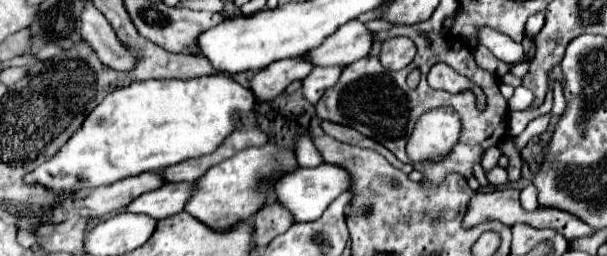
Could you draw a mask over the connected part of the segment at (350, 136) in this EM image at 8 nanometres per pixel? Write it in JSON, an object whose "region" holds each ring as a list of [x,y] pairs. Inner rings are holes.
{"region":[[[323,121],[321,127],[323,127],[323,131],[325,131],[329,137],[333,137],[333,139],[337,139],[337,141],[341,141],[341,143],[379,151],[379,153],[381,153],[391,165],[395,165],[397,169],[403,169],[405,173],[411,171],[411,165],[401,163],[399,159],[393,159],[393,155],[389,155],[389,149],[385,149],[385,147],[379,145],[377,141],[373,141],[373,139],[369,139],[369,137],[365,137],[365,135],[361,135],[361,133],[357,133],[357,131],[353,131],[351,127],[345,127],[345,125],[339,125],[339,123],[329,123],[329,121]]]}

